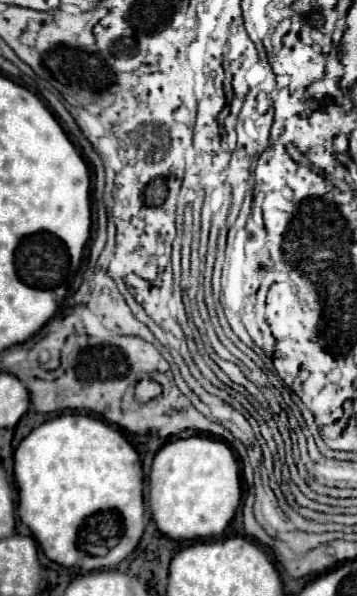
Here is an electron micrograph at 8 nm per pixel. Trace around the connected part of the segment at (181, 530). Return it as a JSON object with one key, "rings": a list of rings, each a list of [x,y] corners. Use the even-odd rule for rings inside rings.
{"rings":[[[206,436],[168,442],[152,462],[148,504],[158,530],[174,540],[222,534],[240,504],[240,470],[230,446]]]}

